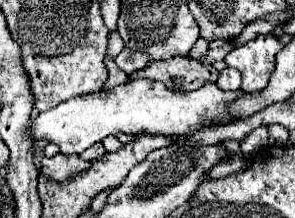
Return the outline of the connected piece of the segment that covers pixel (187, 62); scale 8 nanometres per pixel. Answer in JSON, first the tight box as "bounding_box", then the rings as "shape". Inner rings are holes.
{"bounding_box":[128,55,218,91],"shape":[[[176,55],[176,57],[160,59],[160,61],[152,59],[144,69],[128,75],[128,81],[142,79],[142,77],[160,81],[176,91],[194,91],[202,87],[202,83],[206,81],[216,81],[218,71],[212,65],[204,65],[192,57]]]}

